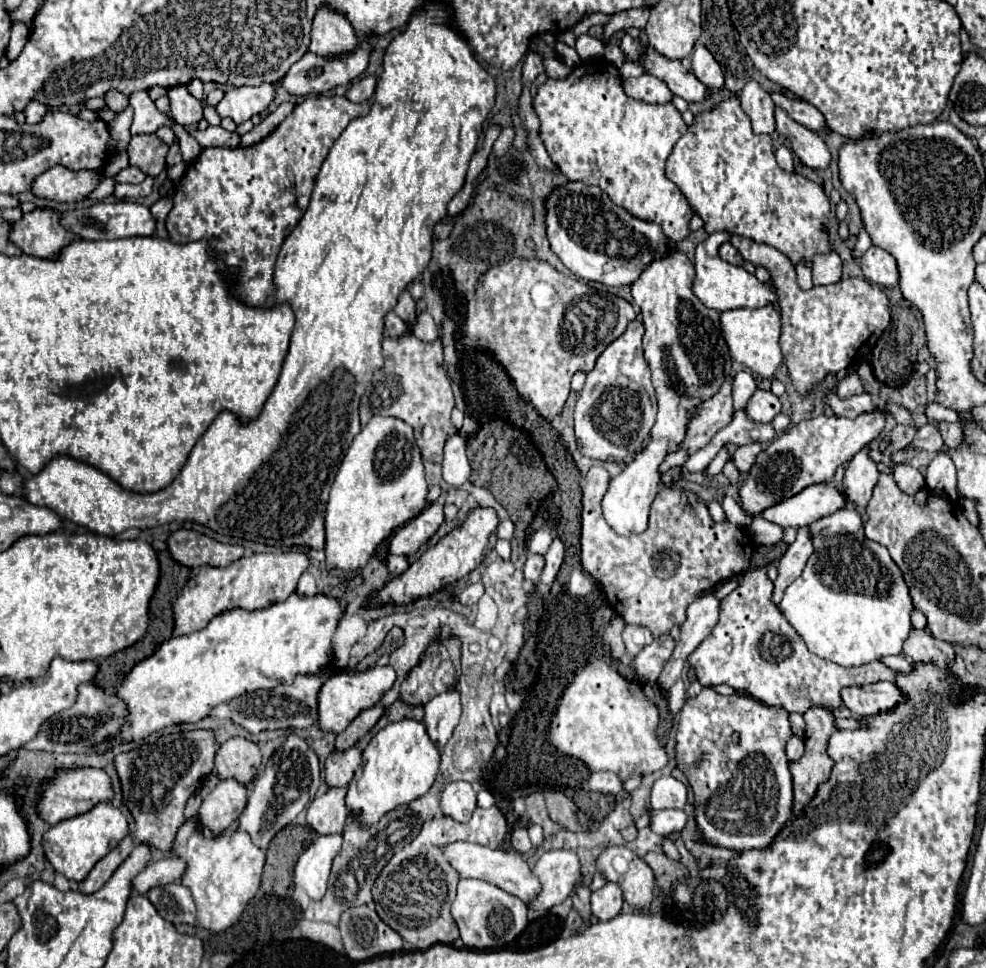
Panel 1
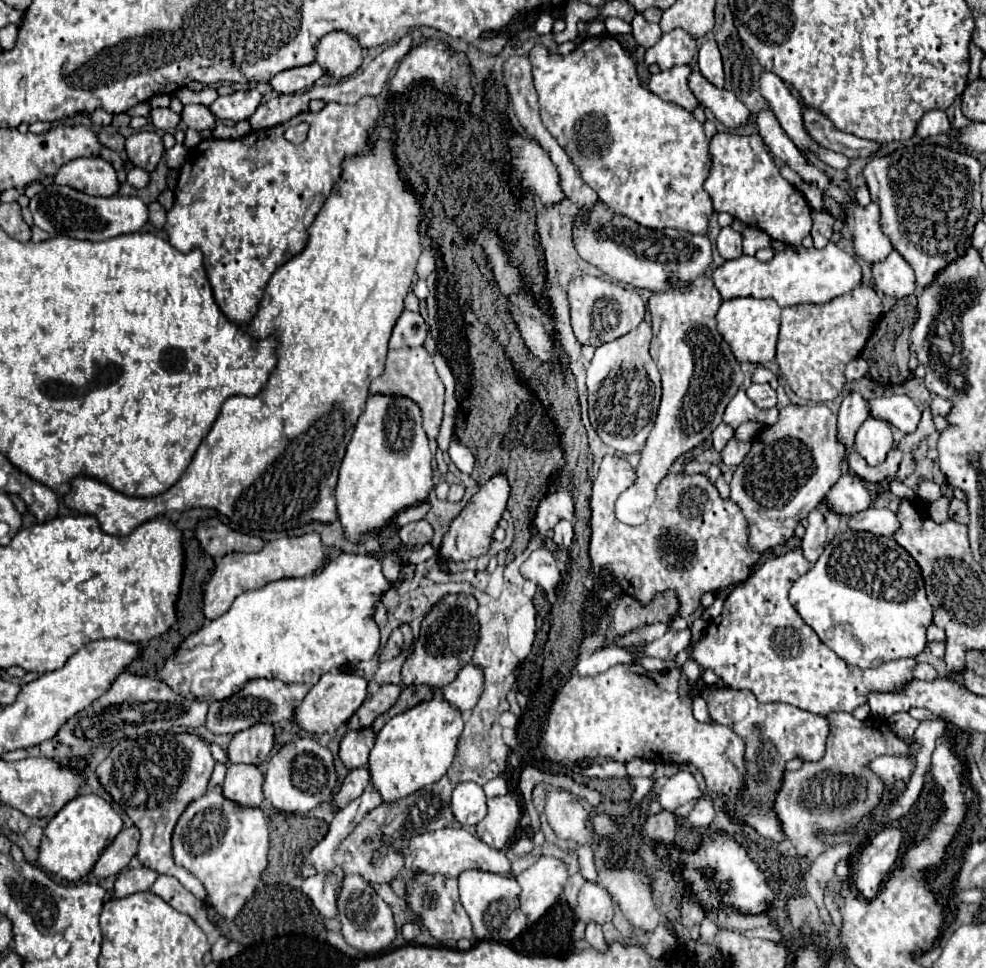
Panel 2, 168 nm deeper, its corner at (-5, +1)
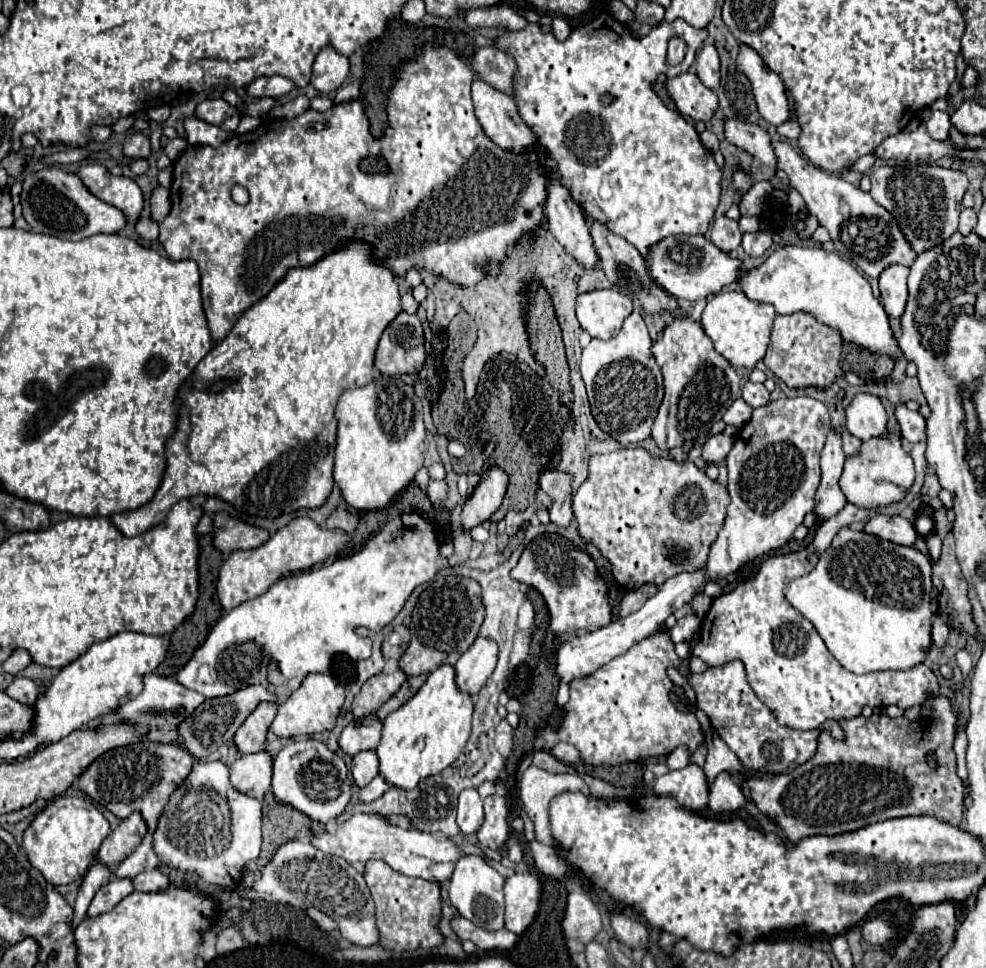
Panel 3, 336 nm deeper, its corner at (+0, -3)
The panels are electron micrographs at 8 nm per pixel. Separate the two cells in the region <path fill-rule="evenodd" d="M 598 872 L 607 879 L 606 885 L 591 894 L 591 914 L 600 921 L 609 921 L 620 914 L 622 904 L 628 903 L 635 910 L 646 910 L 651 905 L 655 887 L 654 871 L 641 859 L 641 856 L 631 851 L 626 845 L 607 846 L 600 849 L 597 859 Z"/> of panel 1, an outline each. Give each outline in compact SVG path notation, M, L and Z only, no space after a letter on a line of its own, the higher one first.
M626 845L600 849L598 872L607 882L618 883L624 901L635 910L646 910L651 905L655 887L654 871Z
M606 882L602 889L591 894L591 914L600 921L609 921L621 913L624 902L624 894L620 885Z

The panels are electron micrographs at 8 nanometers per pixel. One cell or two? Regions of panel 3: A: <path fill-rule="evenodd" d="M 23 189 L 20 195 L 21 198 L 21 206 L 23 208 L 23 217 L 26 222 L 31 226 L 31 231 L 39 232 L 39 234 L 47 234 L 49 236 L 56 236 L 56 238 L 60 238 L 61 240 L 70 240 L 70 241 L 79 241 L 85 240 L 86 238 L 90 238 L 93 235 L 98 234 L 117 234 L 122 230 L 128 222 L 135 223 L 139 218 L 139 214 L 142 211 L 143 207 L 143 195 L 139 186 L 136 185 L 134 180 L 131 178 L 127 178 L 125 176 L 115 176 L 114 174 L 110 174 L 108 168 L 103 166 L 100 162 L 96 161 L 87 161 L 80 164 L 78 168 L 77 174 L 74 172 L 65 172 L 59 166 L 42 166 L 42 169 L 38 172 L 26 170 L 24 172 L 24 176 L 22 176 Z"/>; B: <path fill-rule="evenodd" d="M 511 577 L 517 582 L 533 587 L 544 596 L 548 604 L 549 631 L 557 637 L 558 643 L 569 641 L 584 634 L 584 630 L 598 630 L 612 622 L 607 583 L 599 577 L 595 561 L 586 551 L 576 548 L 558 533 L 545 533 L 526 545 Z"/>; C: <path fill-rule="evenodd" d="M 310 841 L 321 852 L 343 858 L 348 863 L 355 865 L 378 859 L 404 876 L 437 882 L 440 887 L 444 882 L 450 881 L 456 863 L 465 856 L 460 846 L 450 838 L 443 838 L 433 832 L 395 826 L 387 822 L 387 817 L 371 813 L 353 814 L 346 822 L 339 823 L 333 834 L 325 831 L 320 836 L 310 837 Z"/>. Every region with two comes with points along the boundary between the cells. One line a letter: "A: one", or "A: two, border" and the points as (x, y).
A: two, border (77, 174), (79, 179), (92, 193), (117, 207), (129, 221)
B: one
C: one

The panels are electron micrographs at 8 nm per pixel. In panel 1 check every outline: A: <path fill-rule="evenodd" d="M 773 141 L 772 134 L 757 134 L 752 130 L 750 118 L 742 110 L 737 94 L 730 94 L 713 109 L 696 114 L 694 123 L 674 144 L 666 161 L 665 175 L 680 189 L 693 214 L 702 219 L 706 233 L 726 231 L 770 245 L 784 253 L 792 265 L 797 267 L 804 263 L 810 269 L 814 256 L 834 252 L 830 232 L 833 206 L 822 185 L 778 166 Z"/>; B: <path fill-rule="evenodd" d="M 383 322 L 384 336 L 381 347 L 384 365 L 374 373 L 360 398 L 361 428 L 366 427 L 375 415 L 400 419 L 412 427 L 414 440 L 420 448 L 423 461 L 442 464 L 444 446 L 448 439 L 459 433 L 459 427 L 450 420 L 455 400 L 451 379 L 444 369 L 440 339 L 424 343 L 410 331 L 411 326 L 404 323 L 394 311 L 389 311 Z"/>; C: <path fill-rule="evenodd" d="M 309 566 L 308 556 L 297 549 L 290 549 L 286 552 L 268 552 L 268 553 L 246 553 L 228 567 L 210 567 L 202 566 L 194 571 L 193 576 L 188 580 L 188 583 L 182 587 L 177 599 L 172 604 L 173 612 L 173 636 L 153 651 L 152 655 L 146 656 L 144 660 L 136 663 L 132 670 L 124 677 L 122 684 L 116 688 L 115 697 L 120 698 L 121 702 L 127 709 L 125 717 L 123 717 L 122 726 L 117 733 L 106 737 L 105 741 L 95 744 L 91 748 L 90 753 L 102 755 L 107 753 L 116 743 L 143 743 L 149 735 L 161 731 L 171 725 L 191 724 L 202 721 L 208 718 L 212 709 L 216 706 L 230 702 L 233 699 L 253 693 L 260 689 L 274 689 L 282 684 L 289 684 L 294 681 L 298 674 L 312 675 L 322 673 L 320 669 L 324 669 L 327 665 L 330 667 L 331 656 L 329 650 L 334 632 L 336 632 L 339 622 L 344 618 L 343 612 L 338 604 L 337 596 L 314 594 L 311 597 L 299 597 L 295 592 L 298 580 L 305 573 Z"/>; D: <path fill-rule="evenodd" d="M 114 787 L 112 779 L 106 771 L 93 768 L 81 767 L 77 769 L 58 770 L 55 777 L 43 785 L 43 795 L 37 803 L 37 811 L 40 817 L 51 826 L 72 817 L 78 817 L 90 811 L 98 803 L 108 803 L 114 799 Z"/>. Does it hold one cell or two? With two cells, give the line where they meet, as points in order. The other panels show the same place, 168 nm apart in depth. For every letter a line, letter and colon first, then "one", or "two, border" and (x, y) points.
A: one
B: two, border (409, 331), (397, 337), (384, 335)
C: two, border (294, 592), (265, 608), (224, 610), (205, 626), (188, 634), (173, 636)
D: one

